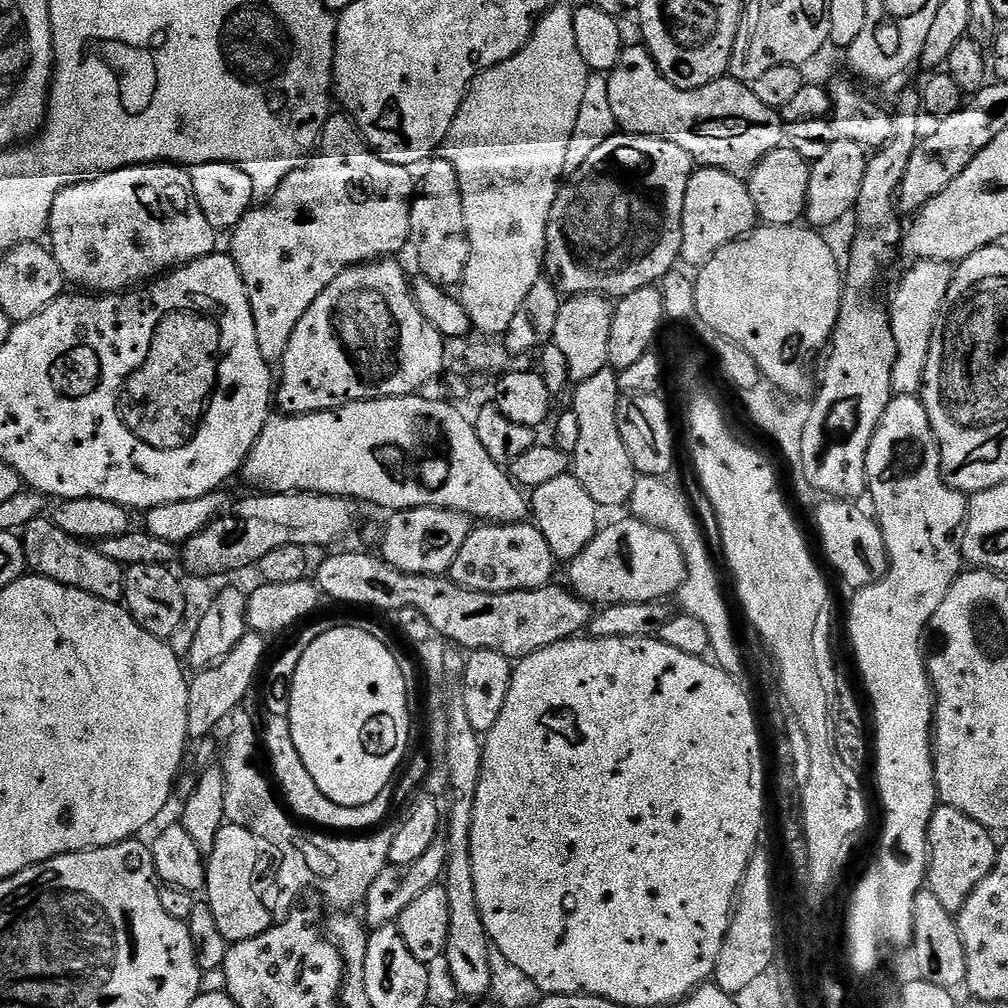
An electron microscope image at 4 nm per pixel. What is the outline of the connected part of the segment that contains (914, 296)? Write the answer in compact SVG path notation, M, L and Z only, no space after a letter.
M918 260L911 265L912 269L900 280L896 288L896 297L890 303L890 315L892 329L894 330L894 342L896 343L896 361L894 362L894 374L892 375L892 391L898 396L915 396L923 389L924 371L926 370L926 358L930 354L930 342L936 320L940 316L940 307L946 298L946 290L950 290L953 265L934 262L933 260Z

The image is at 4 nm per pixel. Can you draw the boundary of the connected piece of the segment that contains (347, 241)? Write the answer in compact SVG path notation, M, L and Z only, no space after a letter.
M329 115L328 121L324 124L324 130L320 134L318 150L313 151L307 157L309 160L301 168L293 167L284 177L284 181L277 186L270 199L261 203L264 204L261 208L256 206L249 210L242 218L242 222L238 222L238 226L231 229L230 232L230 237L232 236L230 255L234 266L238 266L238 274L242 274L242 282L246 286L246 294L250 298L250 310L254 314L254 330L258 330L258 350L262 350L262 358L266 358L269 366L279 365L283 361L286 350L290 346L290 338L294 334L298 322L302 322L302 314L306 314L306 310L310 310L310 306L314 306L318 294L322 294L322 290L326 290L326 286L330 286L330 282L334 282L334 278L338 278L338 274L342 274L347 268L352 268L356 264L367 264L374 260L388 258L396 254L392 252L400 252L403 248L405 251L409 247L410 210L414 195L414 176L413 180L411 176L413 173L394 162L386 162L367 147L351 115L336 115Z

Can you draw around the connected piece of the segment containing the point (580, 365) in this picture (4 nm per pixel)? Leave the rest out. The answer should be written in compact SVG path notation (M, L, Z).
M597 292L569 296L561 303L552 343L558 346L558 350L562 350L566 358L569 381L579 382L586 378L594 378L598 370L609 367L610 322L614 322L613 307L613 301L609 297L600 296Z

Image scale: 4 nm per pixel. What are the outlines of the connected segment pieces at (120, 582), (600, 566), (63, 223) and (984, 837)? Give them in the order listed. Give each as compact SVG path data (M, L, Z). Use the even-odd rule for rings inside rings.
M51 518L31 520L22 529L22 539L28 568L35 575L62 582L62 586L70 586L74 590L86 590L86 594L94 594L94 598L102 598L106 602L119 604L123 601L126 569L123 564L106 558L99 547L66 534L66 530L58 530Z
M627 518L617 524L608 524L599 529L596 537L588 543L586 550L578 554L567 565L568 580L571 591L587 600L593 606L609 604L625 604L626 602L667 601L667 596L675 597L684 579L688 577L688 564L684 560L684 549L675 536L671 536L664 528L655 528L644 520Z
M157 162L154 164L131 164L129 168L119 168L113 172L97 174L91 178L85 178L75 184L65 186L54 198L54 206L50 210L47 235L52 236L50 247L58 266L62 266L62 274L69 285L80 283L84 290L91 290L96 294L119 294L125 290L135 289L161 274L167 273L182 264L189 264L203 256L213 255L217 251L216 229L206 222L206 214L198 206L198 198L194 198L194 186L192 185L192 173L187 167L171 162Z
M937 806L928 827L928 875L927 891L938 898L943 908L958 914L966 906L966 898L974 894L978 882L990 874L996 865L998 843L989 829L983 828L974 818L962 814L957 808Z

